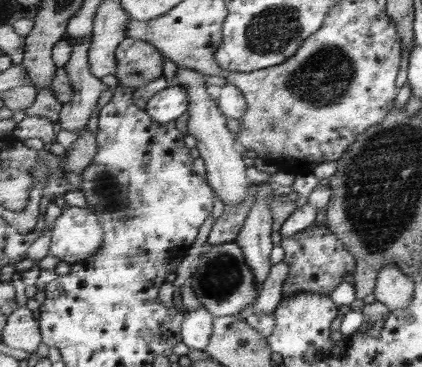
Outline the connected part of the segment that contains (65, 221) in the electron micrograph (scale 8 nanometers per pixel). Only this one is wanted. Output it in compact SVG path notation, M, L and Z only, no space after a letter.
M76 206L62 209L52 224L50 255L69 265L94 256L102 246L104 232L94 211Z

